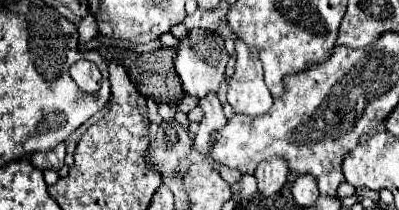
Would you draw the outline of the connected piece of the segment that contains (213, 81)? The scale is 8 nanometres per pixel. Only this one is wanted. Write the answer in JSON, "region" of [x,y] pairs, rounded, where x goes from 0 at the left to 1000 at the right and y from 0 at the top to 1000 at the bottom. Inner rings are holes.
{"region":[[[479,143],[464,190],[454,190],[454,219],[444,238],[439,276],[439,333],[454,362],[459,419],[469,448],[509,467],[519,438],[544,438],[559,362],[564,362],[564,314],[574,295],[574,257],[564,238],[564,190],[544,152],[519,152],[519,143]]]}

